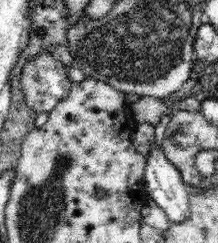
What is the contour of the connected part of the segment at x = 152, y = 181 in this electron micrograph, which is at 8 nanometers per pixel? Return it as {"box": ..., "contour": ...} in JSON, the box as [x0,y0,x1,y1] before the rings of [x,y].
{"box":[144,142,191,224],"contour":[[[156,142],[151,143],[151,150],[149,154],[145,155],[148,163],[145,167],[144,173],[144,190],[146,195],[152,202],[155,202],[161,209],[165,210],[165,215],[173,224],[179,224],[186,222],[188,218],[191,218],[190,203],[189,203],[189,189],[180,171],[170,163],[170,160],[166,158],[164,150],[158,147]]]}

